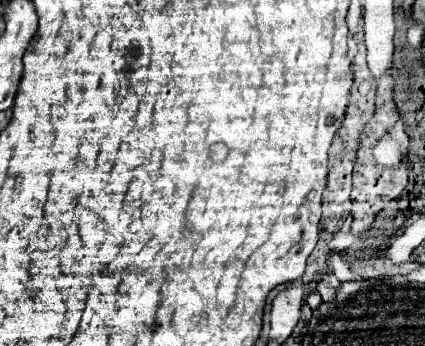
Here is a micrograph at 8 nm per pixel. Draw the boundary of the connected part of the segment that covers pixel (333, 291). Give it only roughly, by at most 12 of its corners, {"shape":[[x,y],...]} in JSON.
{"shape":[[323,275],[317,291],[323,301],[333,301],[341,281],[335,275]]}

